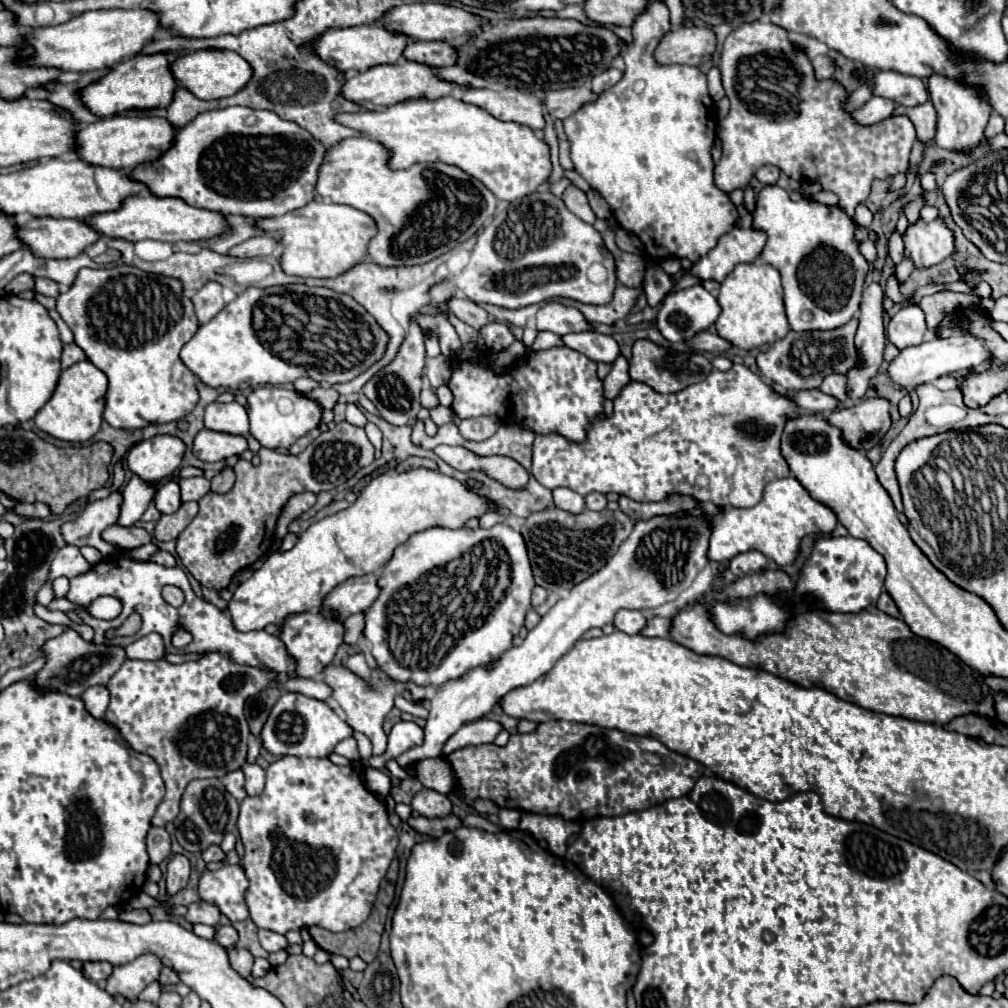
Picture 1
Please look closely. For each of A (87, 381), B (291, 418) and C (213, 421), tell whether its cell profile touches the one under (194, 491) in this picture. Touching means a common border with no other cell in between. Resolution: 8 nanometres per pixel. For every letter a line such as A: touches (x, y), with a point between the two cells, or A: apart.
A: apart
B: apart
C: apart

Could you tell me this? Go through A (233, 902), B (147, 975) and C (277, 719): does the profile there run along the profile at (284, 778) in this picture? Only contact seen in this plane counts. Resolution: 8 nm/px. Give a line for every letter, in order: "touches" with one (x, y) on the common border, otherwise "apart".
A: touches (246, 889)
B: apart
C: touches (303, 756)

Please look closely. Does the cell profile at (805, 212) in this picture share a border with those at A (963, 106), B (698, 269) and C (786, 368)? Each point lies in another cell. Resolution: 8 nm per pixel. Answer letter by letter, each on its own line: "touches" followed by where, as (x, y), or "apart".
A: apart
B: touches (764, 242)
C: touches (825, 329)

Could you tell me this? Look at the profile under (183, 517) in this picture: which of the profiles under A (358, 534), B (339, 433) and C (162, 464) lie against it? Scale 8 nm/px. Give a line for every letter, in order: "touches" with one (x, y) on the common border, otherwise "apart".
A: apart
B: touches (191, 521)
C: apart

